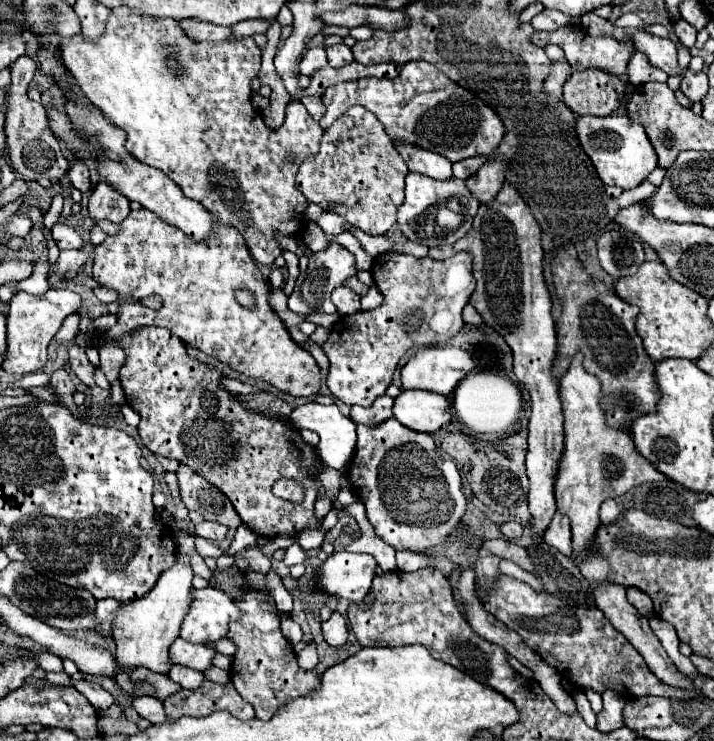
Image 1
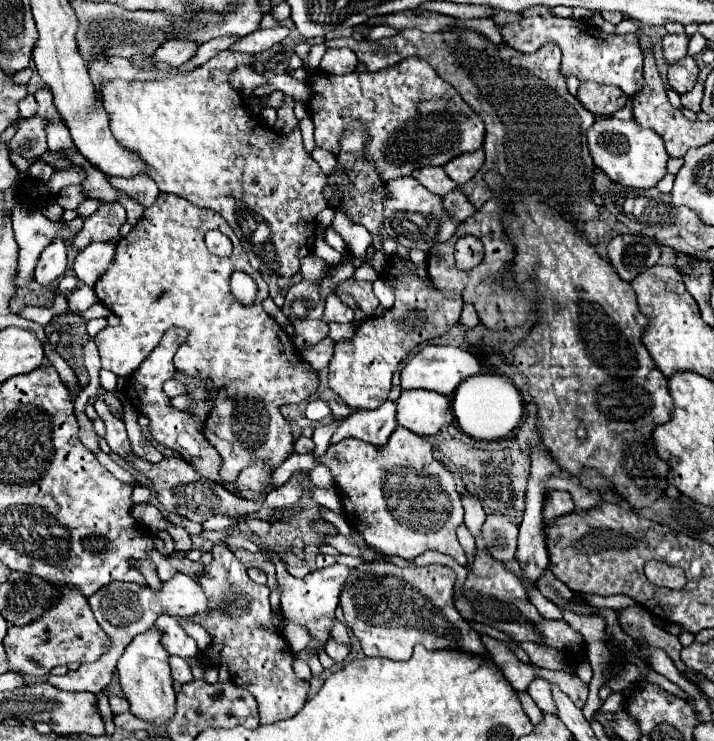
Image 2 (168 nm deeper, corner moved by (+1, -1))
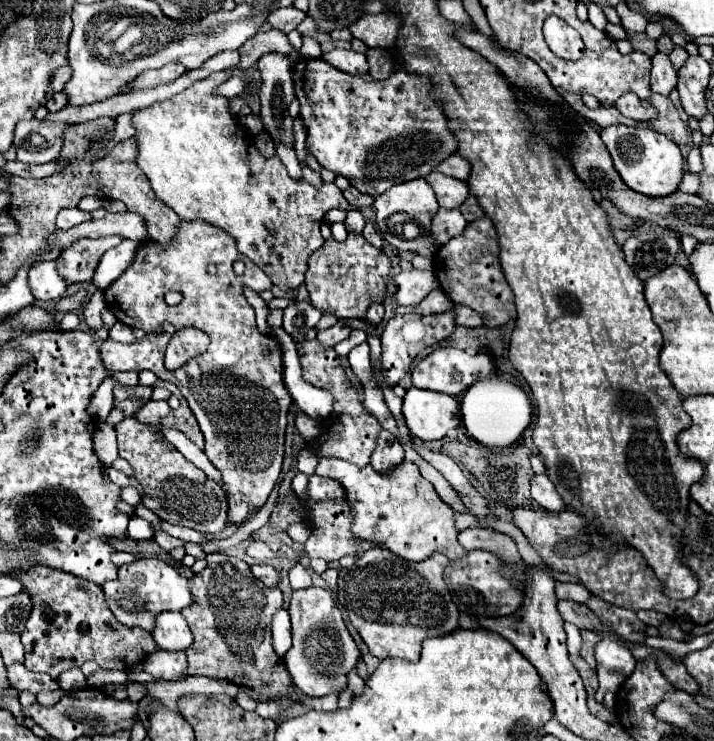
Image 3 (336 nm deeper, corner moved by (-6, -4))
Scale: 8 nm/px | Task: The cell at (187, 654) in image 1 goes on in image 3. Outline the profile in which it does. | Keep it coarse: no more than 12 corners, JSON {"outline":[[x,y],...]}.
{"outline":[[181,613],[155,621],[153,641],[163,651],[185,651],[193,635]]}

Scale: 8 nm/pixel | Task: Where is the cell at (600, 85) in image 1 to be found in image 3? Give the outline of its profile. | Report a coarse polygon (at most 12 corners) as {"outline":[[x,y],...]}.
{"outline":[[625,93],[615,101],[625,117],[647,121],[655,115],[651,103],[635,93]]}

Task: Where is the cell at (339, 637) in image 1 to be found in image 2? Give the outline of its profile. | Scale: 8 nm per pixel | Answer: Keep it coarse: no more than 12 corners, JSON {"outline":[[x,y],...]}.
{"outline":[[334,638],[326,644],[326,654],[338,664],[346,660],[350,648]]}

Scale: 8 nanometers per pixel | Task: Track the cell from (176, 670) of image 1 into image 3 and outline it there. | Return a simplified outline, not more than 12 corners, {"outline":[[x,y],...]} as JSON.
{"outline":[[155,651],[145,659],[147,673],[159,679],[185,679],[181,651]]}

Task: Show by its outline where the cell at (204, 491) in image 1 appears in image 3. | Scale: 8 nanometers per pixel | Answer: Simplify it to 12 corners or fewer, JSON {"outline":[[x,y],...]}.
{"outline":[[125,417],[119,457],[163,521],[201,533],[225,529],[225,491],[159,427]]}

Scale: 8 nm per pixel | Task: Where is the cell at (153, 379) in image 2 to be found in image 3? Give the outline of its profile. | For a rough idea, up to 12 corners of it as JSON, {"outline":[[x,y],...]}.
{"outline":[[199,329],[177,331],[165,353],[165,367],[179,369],[207,349]]}

